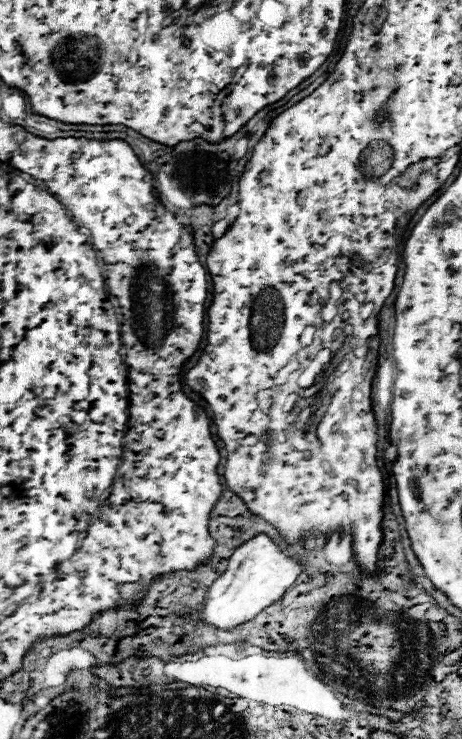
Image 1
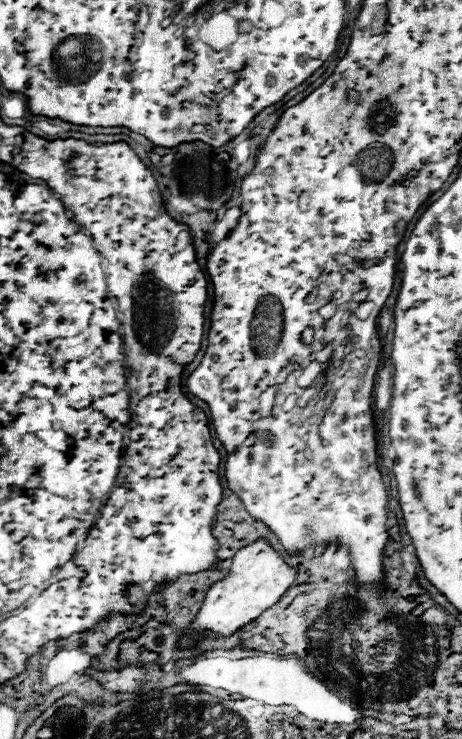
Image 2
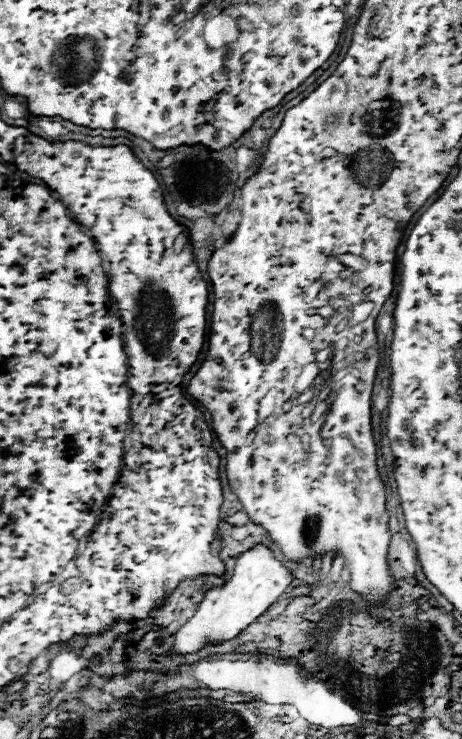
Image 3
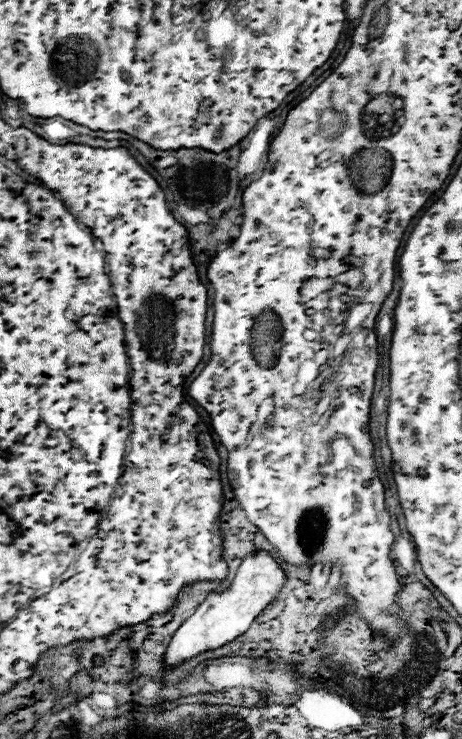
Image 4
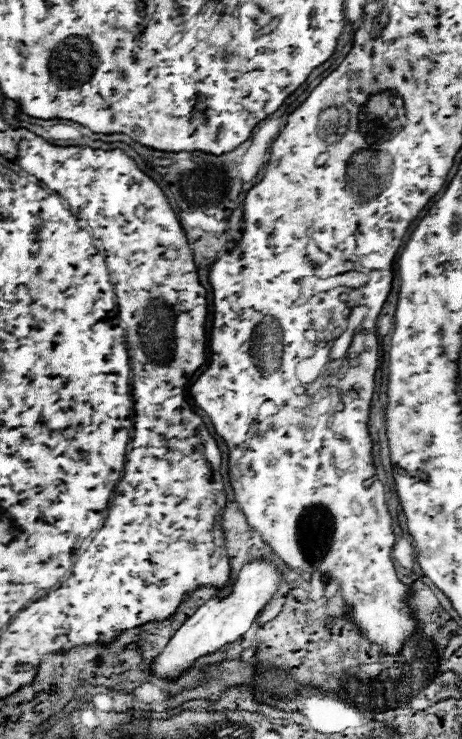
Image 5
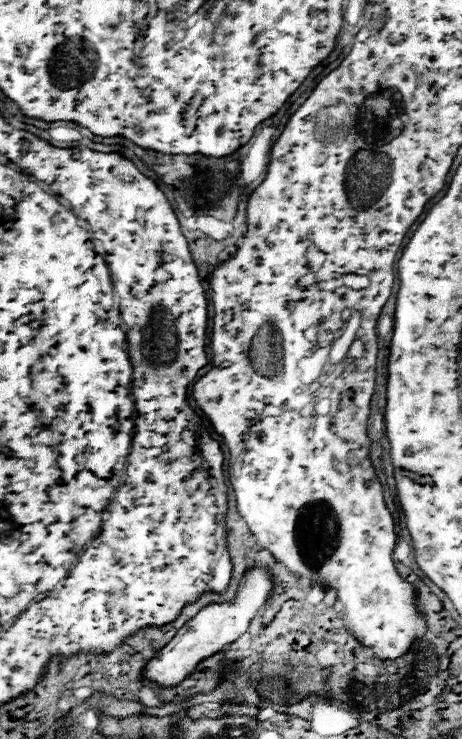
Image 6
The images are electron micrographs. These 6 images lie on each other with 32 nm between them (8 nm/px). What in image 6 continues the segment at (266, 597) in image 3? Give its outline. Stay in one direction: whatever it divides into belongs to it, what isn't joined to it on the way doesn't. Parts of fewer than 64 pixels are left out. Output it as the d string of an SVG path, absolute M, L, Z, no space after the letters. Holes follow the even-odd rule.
M254 570L242 584L234 598L234 602L228 604L212 604L204 610L200 610L188 624L184 624L178 634L144 666L140 672L140 678L146 682L156 682L164 688L178 686L186 676L196 672L198 664L204 658L210 658L218 654L226 644L232 644L240 634L246 632L250 620L258 612L258 608L264 604L266 596L272 592L272 582L264 570Z

